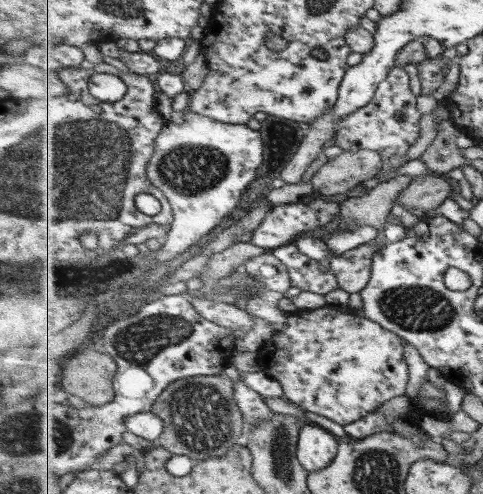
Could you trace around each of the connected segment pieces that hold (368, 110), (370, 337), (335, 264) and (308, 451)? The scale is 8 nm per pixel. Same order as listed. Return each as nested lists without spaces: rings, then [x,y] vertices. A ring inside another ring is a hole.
[[[393,66],[388,77],[377,88],[372,103],[339,120],[337,128],[336,146],[343,151],[359,152],[367,149],[374,150],[381,155],[382,167],[376,174],[377,177],[391,174],[409,162],[407,152],[421,136],[421,112],[417,110],[417,96],[411,92],[409,74],[403,68]],[[400,112],[404,114],[403,120],[397,118]]]
[[[327,304],[289,314],[288,325],[266,342],[259,360],[261,370],[283,385],[289,401],[345,426],[387,400],[408,394],[410,366],[405,347],[404,338],[365,314],[335,311]]]
[[[363,244],[345,251],[331,260],[331,269],[339,286],[353,294],[360,293],[372,278],[372,260],[376,252],[373,244]]]
[[[305,423],[300,429],[297,455],[308,473],[327,468],[337,457],[340,441],[331,432],[312,424]]]

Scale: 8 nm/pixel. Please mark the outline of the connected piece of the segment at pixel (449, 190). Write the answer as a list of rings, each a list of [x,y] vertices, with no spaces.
[[[445,175],[415,176],[412,183],[396,198],[395,203],[401,202],[407,210],[436,211],[439,204],[443,204],[447,198],[452,198],[457,191],[457,185]]]

